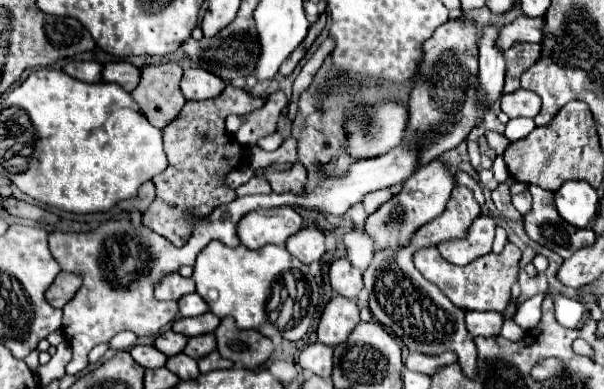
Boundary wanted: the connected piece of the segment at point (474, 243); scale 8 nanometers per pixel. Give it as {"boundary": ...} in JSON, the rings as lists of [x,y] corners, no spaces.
{"boundary":[[[480,216],[470,226],[470,238],[462,238],[462,242],[444,242],[438,246],[440,254],[452,264],[468,264],[490,252],[496,234],[496,220],[490,216]]]}

